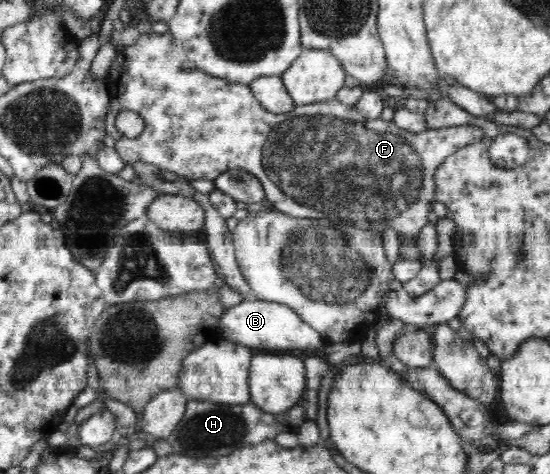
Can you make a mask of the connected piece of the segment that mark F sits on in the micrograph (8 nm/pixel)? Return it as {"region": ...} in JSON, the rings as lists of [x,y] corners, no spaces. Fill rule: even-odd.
{"region":[[[169,32],[164,34],[147,33],[141,35],[133,45],[123,47],[117,53],[108,70],[105,83],[110,92],[110,108],[105,117],[106,132],[114,138],[114,150],[125,161],[125,165],[135,166],[139,162],[147,165],[151,164],[159,169],[174,172],[180,179],[185,179],[186,181],[199,179],[215,181],[221,174],[229,170],[242,169],[253,174],[261,182],[265,190],[266,199],[274,205],[273,208],[288,216],[293,216],[294,218],[327,218],[331,222],[341,220],[341,222],[347,222],[347,224],[351,224],[355,228],[363,228],[369,232],[381,234],[384,229],[392,228],[399,234],[398,242],[400,244],[412,244],[413,246],[417,245],[420,231],[429,223],[429,212],[432,211],[436,200],[437,188],[434,179],[439,166],[444,164],[444,161],[452,154],[466,148],[469,144],[479,142],[483,138],[481,128],[470,126],[433,130],[425,129],[423,132],[414,133],[398,127],[392,120],[387,122],[387,120],[381,118],[375,120],[365,119],[354,105],[343,104],[336,96],[321,102],[294,106],[293,109],[284,113],[271,112],[261,106],[261,103],[255,98],[248,85],[231,83],[227,79],[211,76],[193,66],[192,62],[187,58],[183,47],[177,40],[174,40],[174,37]],[[123,110],[132,110],[144,120],[145,128],[141,131],[141,134],[133,138],[127,138],[117,130],[116,118],[119,116],[119,112],[123,112]]]}

